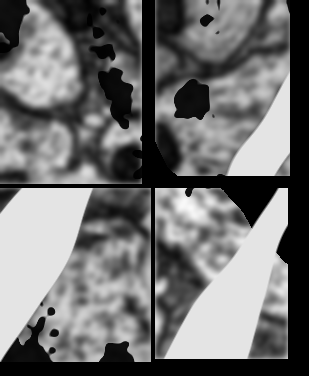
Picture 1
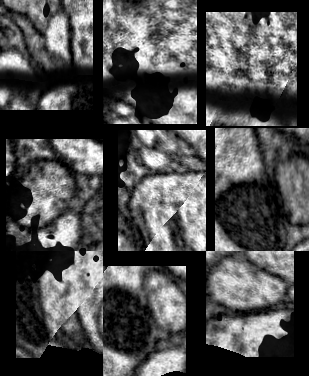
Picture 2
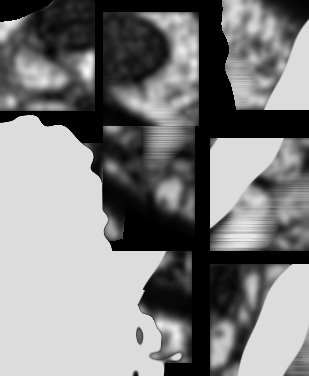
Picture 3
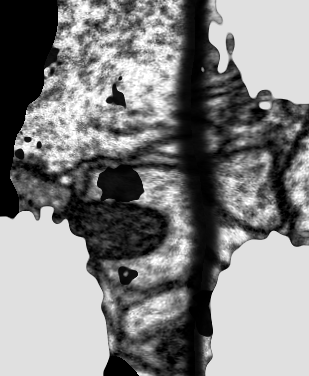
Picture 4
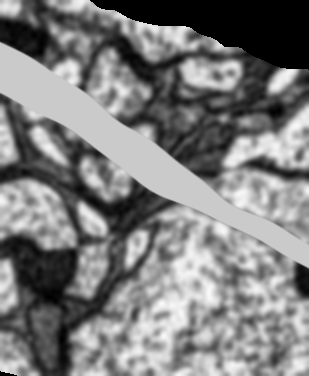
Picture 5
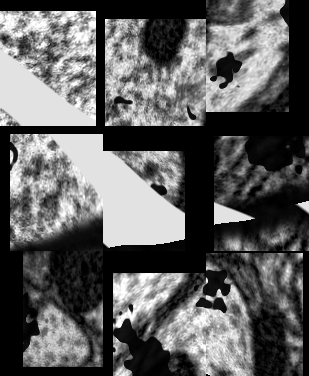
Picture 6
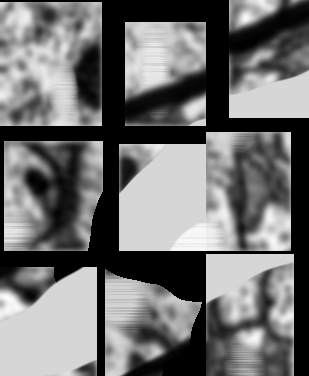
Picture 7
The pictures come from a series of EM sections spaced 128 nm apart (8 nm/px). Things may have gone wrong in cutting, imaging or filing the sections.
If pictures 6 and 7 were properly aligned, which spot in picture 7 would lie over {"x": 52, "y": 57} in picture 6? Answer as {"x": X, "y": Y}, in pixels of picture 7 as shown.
{"x": 0, "y": 38}

